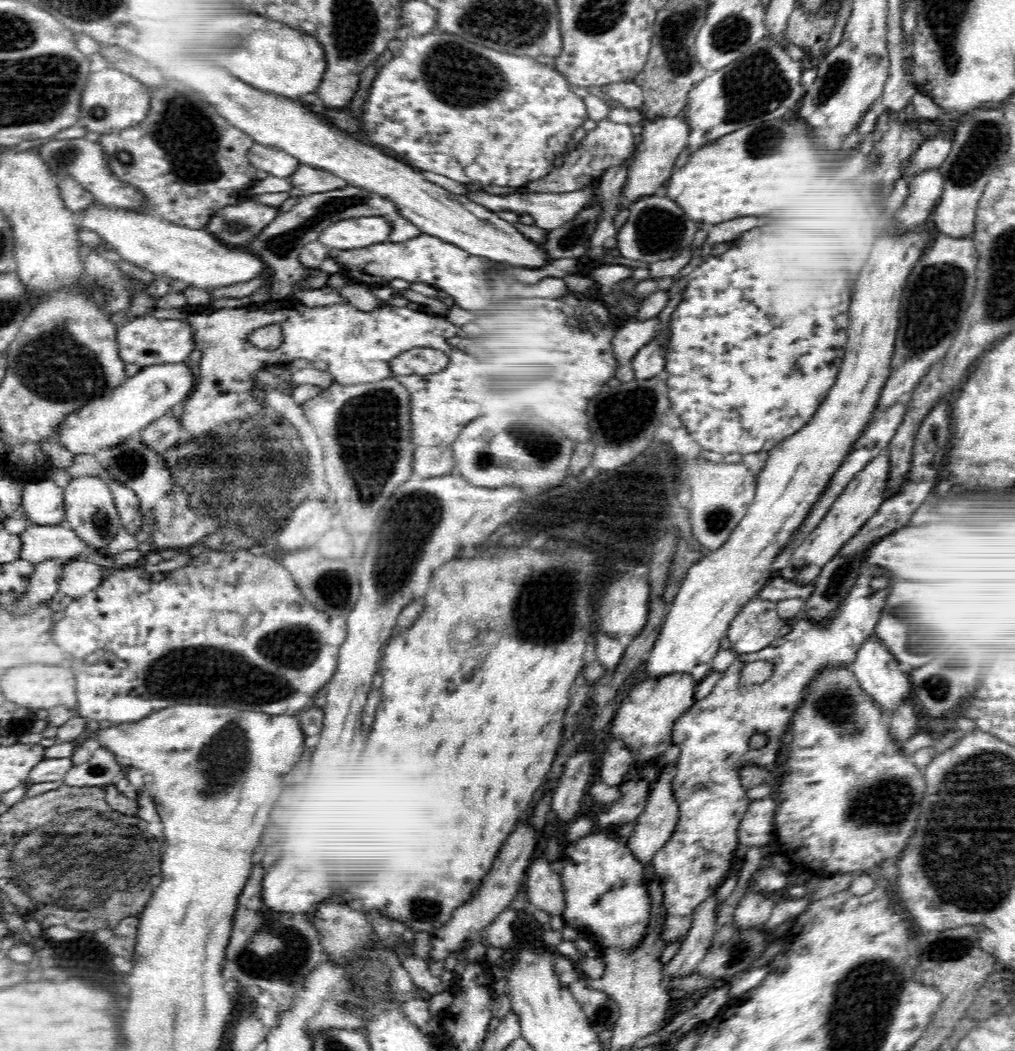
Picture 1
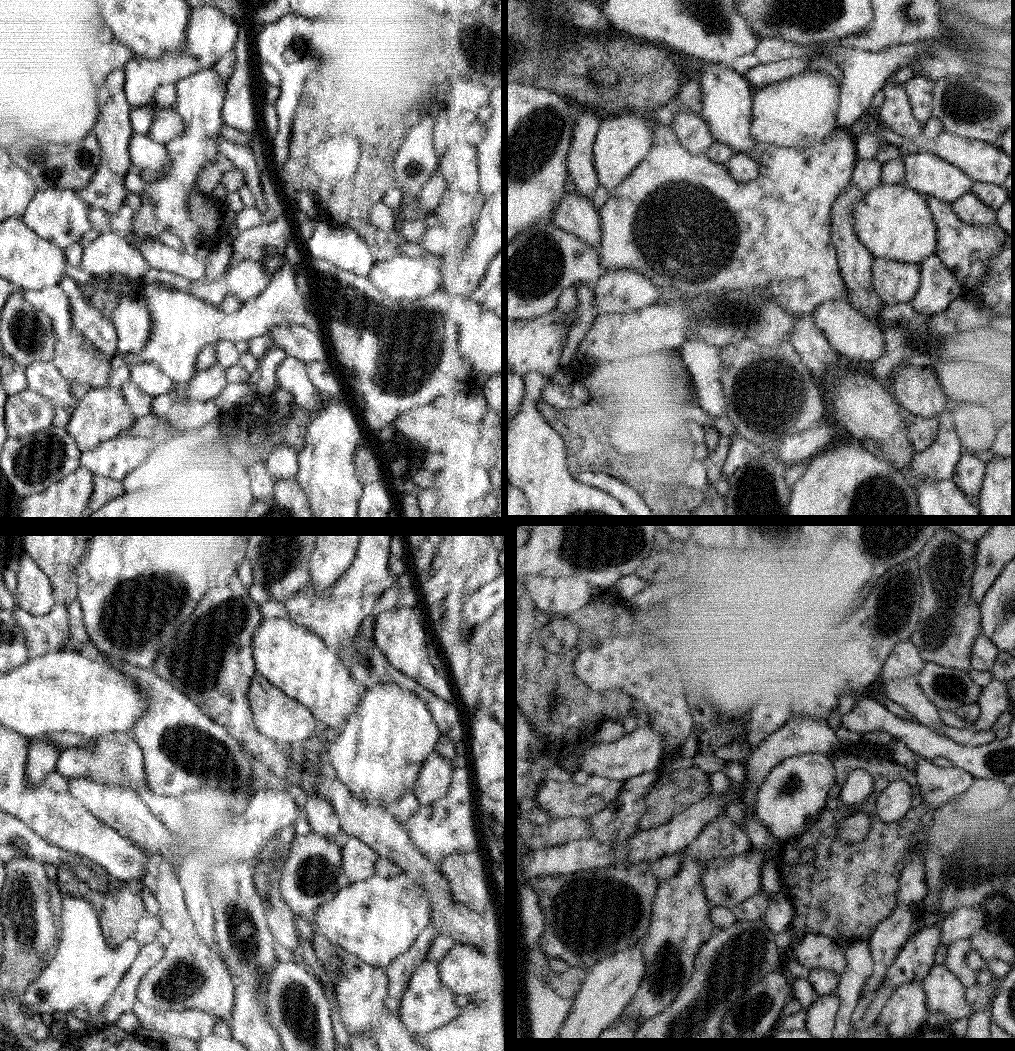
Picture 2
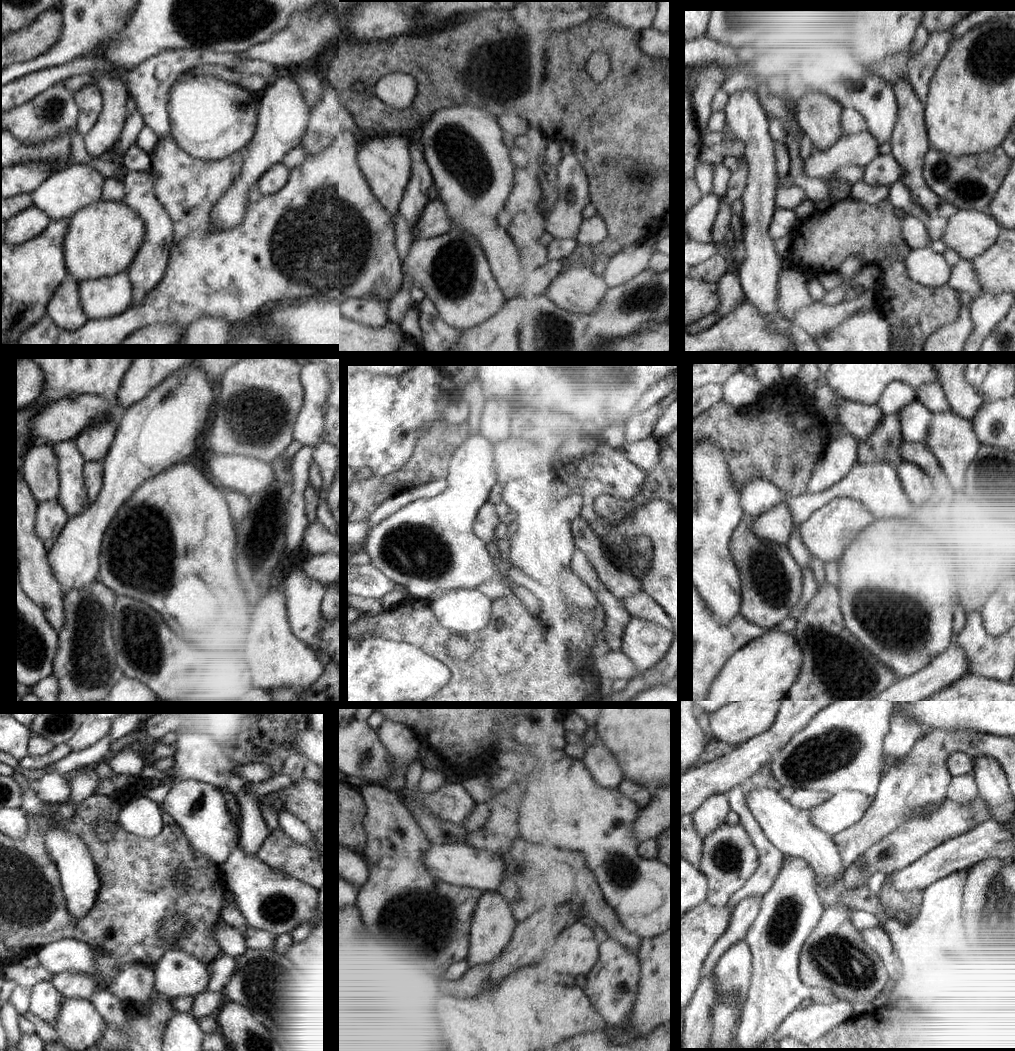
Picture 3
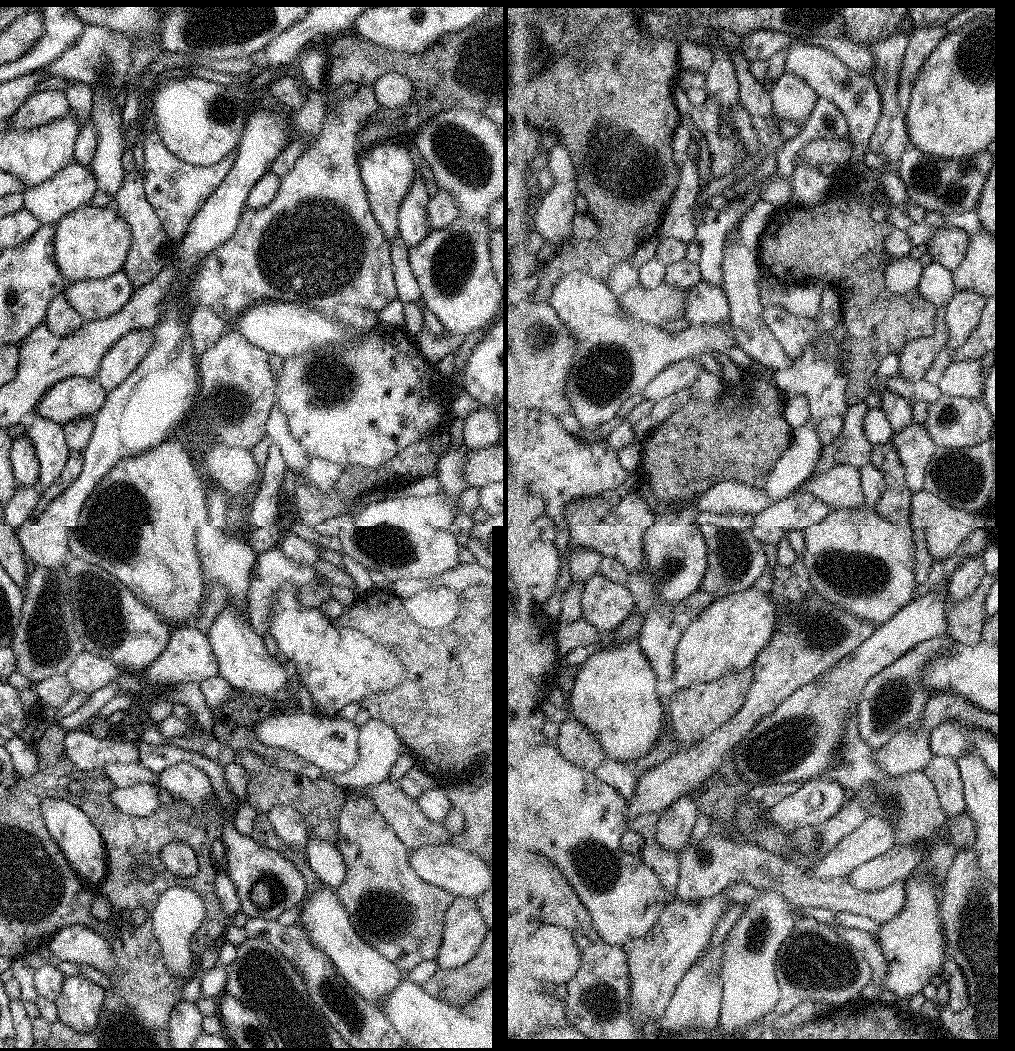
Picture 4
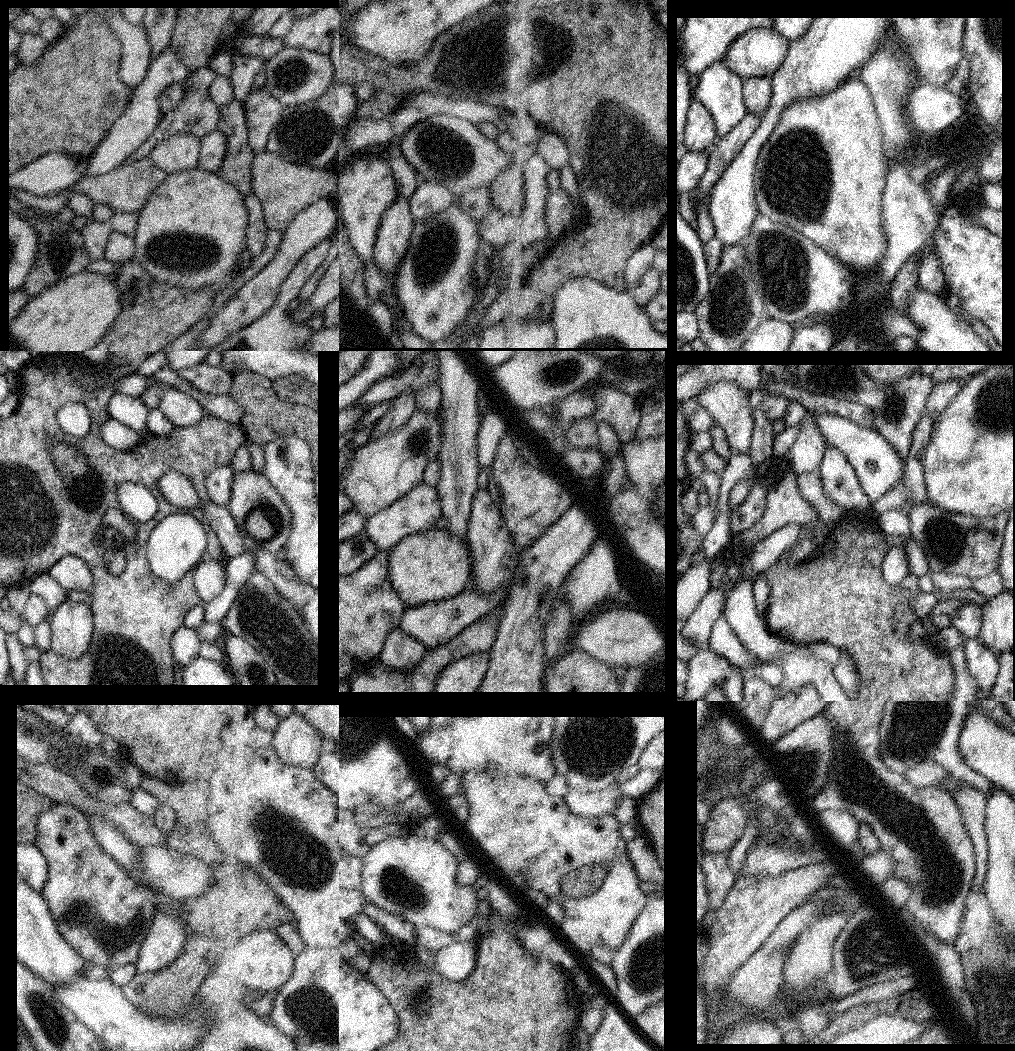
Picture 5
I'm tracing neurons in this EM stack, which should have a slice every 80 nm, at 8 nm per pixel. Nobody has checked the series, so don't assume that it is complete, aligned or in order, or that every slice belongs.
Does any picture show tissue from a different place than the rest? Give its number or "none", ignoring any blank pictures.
1

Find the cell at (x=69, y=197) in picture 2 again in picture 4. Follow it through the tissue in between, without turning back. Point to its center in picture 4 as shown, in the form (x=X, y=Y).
(x=949, y=246)

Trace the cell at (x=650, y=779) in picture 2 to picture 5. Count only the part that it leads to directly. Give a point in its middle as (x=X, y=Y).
(x=104, y=916)

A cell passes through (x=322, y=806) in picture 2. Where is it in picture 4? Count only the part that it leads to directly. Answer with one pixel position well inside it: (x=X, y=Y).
(x=677, y=826)

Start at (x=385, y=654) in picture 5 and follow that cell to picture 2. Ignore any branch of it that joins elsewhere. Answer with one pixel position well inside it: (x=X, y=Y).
(x=939, y=286)

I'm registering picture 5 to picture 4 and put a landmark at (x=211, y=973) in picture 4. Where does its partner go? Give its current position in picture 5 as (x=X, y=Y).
(x=211, y=606)

